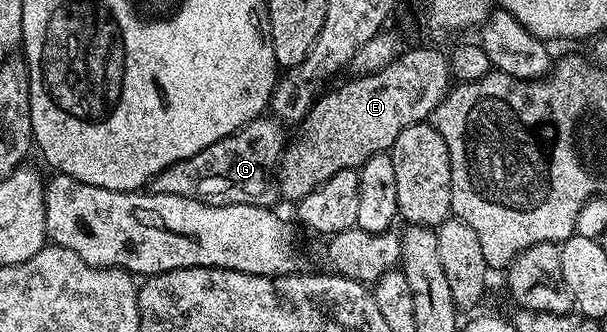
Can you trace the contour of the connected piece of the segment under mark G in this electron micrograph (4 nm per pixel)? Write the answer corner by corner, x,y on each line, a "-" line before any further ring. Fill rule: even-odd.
261,116
252,122
247,122
241,130
236,130
230,136
202,148
194,156
186,160
178,160
158,172
152,178
150,190
153,194
166,196
186,196
186,200
198,200
202,204
225,206
226,204
250,204
251,206
275,207
278,202
278,167
280,157
284,155
286,137
285,127
275,117

